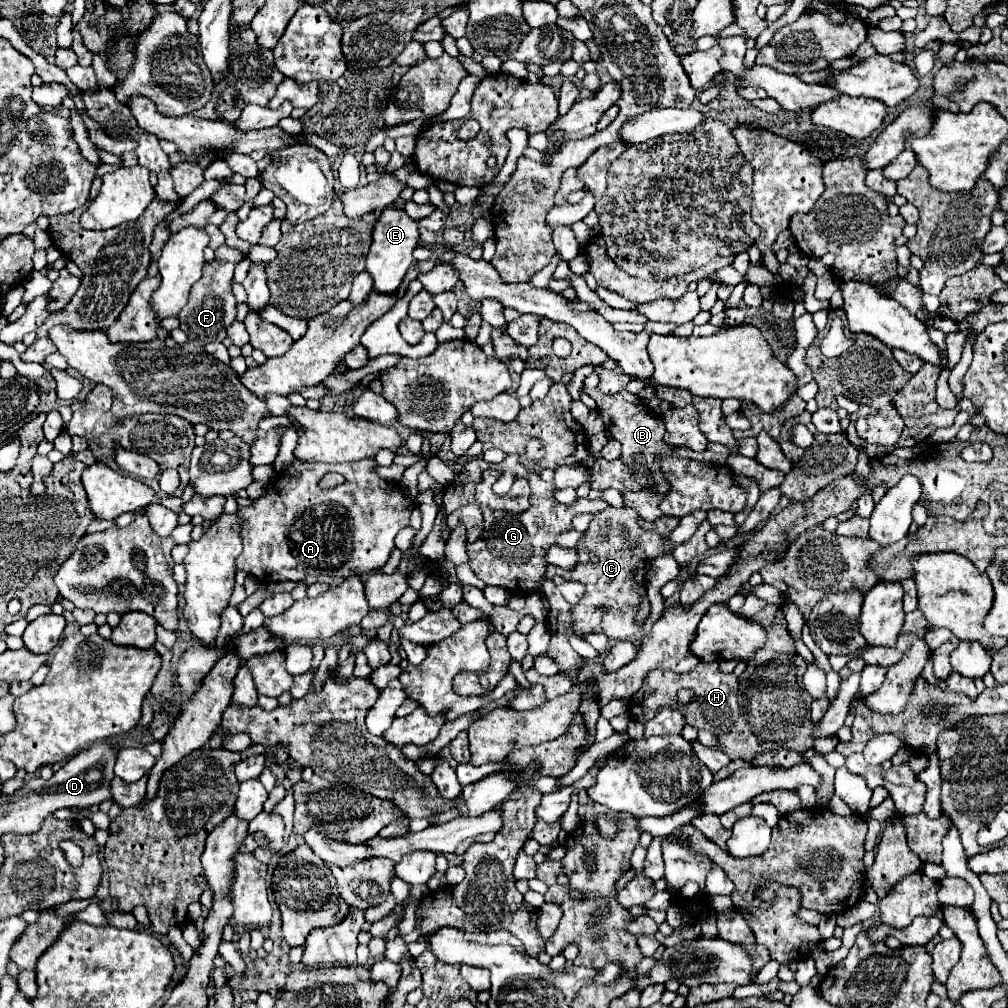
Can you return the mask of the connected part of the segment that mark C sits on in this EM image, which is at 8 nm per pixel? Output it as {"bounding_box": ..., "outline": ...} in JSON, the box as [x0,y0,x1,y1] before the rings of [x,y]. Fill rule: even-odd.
{"bounding_box":[539,506,669,683],"outline":[[[608,506],[603,511],[595,513],[591,523],[589,523],[589,529],[585,531],[585,537],[577,543],[577,555],[579,555],[579,563],[577,567],[571,571],[575,579],[579,579],[583,585],[585,585],[585,595],[583,599],[577,603],[577,605],[569,605],[561,593],[557,593],[557,587],[555,583],[551,581],[551,575],[555,573],[551,567],[555,565],[549,565],[545,577],[543,577],[543,583],[539,587],[539,591],[549,599],[549,613],[547,613],[547,623],[551,627],[551,643],[549,643],[549,657],[553,661],[557,661],[559,665],[559,671],[569,675],[569,679],[575,683],[577,679],[577,673],[581,671],[581,657],[571,649],[569,645],[569,637],[573,633],[591,633],[591,631],[601,631],[605,633],[609,639],[639,639],[641,633],[643,633],[643,623],[641,621],[635,621],[635,615],[637,611],[641,609],[641,599],[647,595],[647,587],[645,587],[645,567],[647,563],[651,561],[651,557],[659,557],[659,555],[669,555],[669,551],[663,549],[663,543],[665,543],[665,537],[657,535],[657,533],[651,533],[651,531],[643,531],[639,525],[637,525],[637,511],[635,509],[627,509],[627,507],[615,508]],[[621,525],[627,526],[627,537],[621,533],[621,531],[613,531],[613,529],[620,529]]]}

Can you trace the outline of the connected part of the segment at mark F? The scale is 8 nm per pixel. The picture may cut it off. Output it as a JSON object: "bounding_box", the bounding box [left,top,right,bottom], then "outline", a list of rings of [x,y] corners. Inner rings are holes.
{"bounding_box":[179,247,245,341],"outline":[[[219,247],[215,251],[215,259],[203,267],[203,277],[191,287],[189,301],[179,313],[181,321],[181,331],[187,333],[189,341],[223,341],[227,335],[227,325],[233,323],[235,319],[235,297],[231,293],[231,279],[233,279],[233,269],[235,263],[241,261],[245,255],[237,249],[231,247]]]}

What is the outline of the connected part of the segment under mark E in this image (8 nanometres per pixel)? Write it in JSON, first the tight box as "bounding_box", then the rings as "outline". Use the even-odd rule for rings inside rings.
{"bounding_box":[365,207,419,293],"outline":[[[387,207],[381,217],[375,223],[373,229],[373,243],[367,255],[367,267],[365,271],[371,275],[373,279],[373,289],[379,293],[395,293],[401,285],[401,281],[405,279],[411,263],[413,263],[413,249],[417,247],[419,241],[419,231],[417,231],[417,221],[409,219],[407,213],[403,209],[395,209],[395,207]]]}

